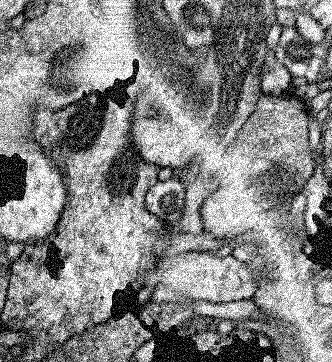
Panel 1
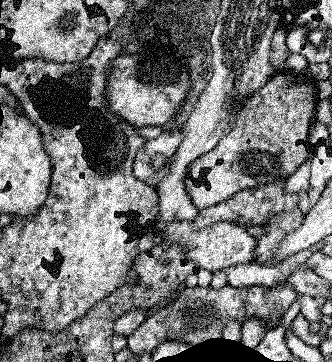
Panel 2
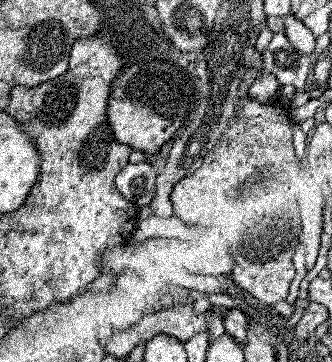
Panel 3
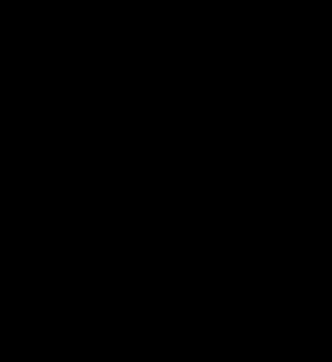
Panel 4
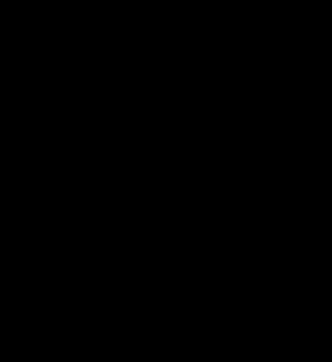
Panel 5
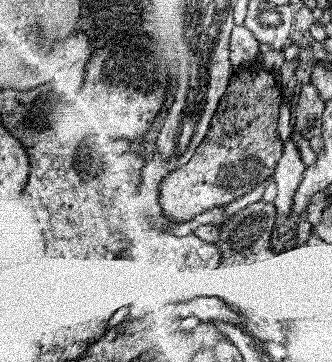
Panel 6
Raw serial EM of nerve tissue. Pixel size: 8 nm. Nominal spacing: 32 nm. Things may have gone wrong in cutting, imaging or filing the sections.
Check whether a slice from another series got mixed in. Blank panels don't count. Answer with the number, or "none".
none

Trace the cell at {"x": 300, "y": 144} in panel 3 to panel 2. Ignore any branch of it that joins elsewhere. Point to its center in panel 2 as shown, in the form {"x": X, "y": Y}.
{"x": 319, "y": 131}

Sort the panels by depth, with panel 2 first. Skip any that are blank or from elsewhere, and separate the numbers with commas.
2, 6, 1, 3

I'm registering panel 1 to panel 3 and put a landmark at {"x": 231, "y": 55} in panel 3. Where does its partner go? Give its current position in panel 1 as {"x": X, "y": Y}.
{"x": 242, "y": 50}

